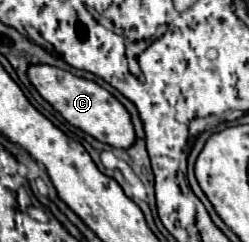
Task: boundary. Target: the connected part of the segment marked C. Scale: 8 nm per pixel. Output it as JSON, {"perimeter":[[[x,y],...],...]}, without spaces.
{"perimeter":[[[29,65],[27,77],[33,83],[33,87],[39,91],[39,95],[45,101],[49,101],[51,107],[59,111],[65,117],[65,121],[69,121],[73,127],[85,131],[87,135],[111,147],[127,149],[129,145],[133,145],[135,133],[129,113],[107,89],[99,87],[95,81],[87,81],[83,77],[77,77],[69,71],[51,65]]]}

